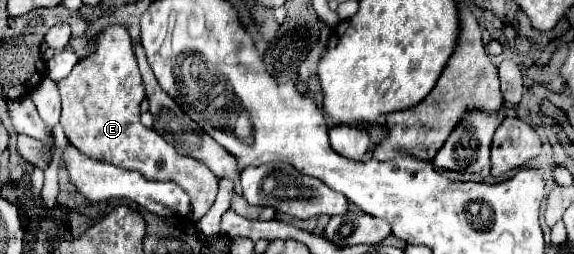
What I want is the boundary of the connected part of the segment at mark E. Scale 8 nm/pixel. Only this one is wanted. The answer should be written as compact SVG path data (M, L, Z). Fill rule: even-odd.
M111 25L105 27L103 31L97 33L97 51L91 57L81 59L75 69L72 69L71 75L57 82L57 87L61 97L61 125L65 129L65 135L69 137L69 143L75 143L75 147L79 151L85 151L85 155L89 157L97 157L99 161L117 165L121 169L131 169L131 171L139 171L145 177L153 179L153 181L175 181L177 185L181 185L189 197L191 197L191 205L193 205L193 221L197 223L213 205L215 195L217 195L217 177L209 171L209 167L189 155L181 155L177 153L177 149L163 141L153 129L147 129L141 125L139 121L139 105L145 97L145 87L141 81L141 73L137 67L137 59L131 47L131 35L127 31L127 27L119 27L119 25Z

